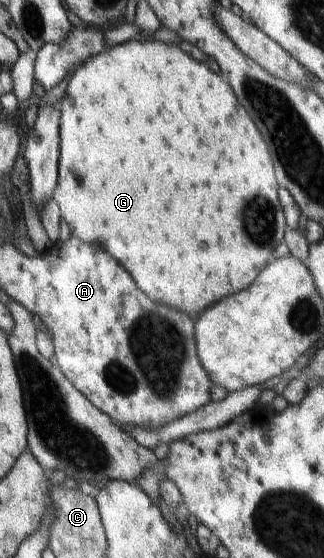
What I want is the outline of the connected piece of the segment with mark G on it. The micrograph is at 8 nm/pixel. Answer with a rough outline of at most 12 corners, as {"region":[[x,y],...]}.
{"region":[[132,39],[61,97],[53,195],[150,299],[250,287],[287,227],[232,87]]}

